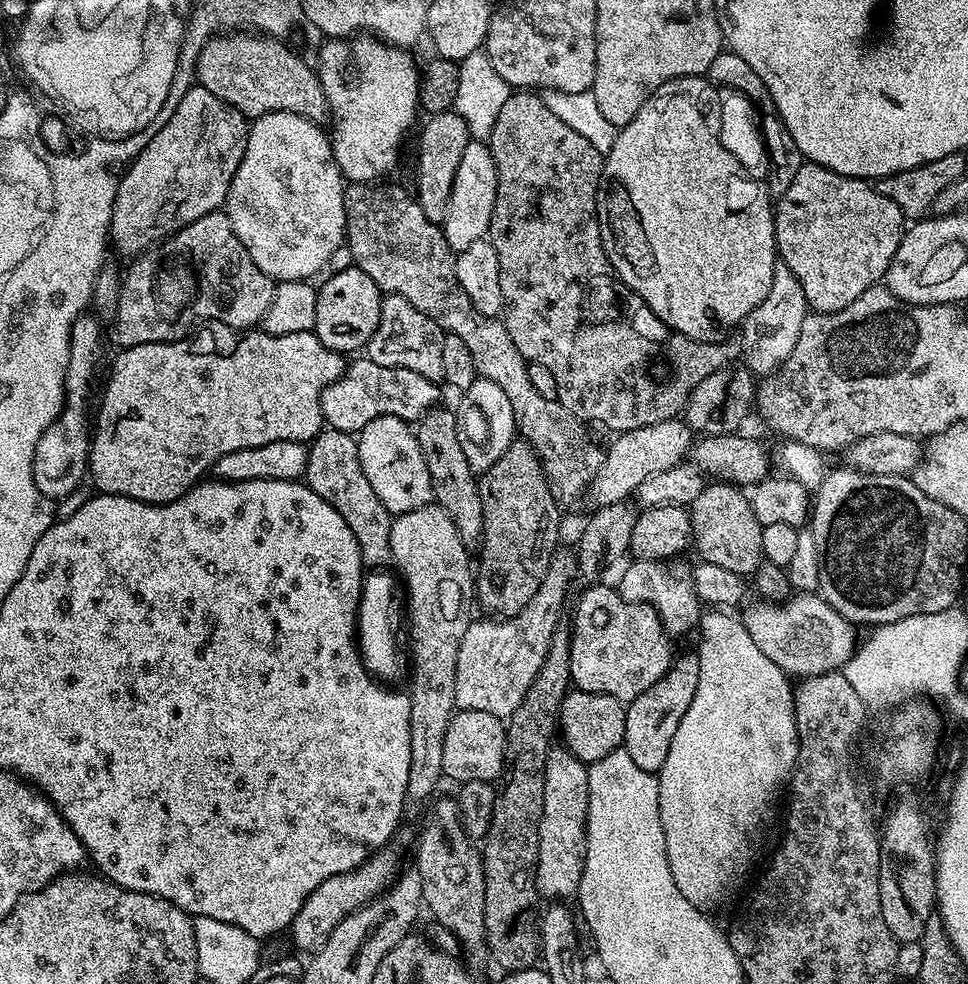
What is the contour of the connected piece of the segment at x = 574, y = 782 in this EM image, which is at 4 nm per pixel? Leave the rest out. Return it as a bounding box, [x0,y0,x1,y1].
[536,746,588,898]

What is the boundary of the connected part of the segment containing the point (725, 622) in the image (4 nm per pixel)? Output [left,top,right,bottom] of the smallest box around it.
[658,610,800,910]

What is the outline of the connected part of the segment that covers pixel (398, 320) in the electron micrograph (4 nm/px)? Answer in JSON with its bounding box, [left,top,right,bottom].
[366,295,445,381]

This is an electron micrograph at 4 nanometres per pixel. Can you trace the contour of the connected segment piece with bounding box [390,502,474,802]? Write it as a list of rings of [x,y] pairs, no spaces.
[[[435,502],[422,506],[418,510],[399,513],[392,521],[390,547],[393,550],[395,567],[400,567],[400,572],[404,575],[402,584],[406,589],[406,611],[408,610],[408,616],[412,619],[412,660],[410,656],[410,678],[412,674],[412,688],[410,687],[410,691],[408,692],[408,697],[410,698],[410,778],[408,779],[408,800],[414,802],[414,800],[426,799],[427,796],[435,790],[436,783],[442,780],[444,776],[442,766],[443,738],[449,724],[452,723],[453,713],[457,711],[456,695],[454,694],[454,678],[456,677],[458,662],[462,659],[460,643],[463,642],[464,635],[468,632],[468,623],[472,620],[472,604],[474,608],[474,564],[473,561],[472,564],[468,561],[468,556],[470,556],[469,549],[464,547],[462,538],[454,526],[450,514],[446,514],[446,510]]]

